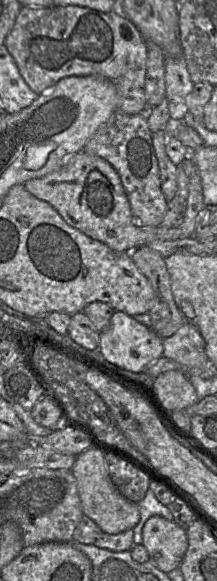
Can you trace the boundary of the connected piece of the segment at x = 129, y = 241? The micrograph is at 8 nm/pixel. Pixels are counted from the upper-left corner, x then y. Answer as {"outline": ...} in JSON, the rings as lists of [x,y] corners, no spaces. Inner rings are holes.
{"outline":[[[84,151],[69,157],[57,171],[26,181],[24,187],[37,199],[49,203],[69,226],[106,244],[115,252],[131,253],[153,241],[182,238],[179,226],[136,225],[118,173],[104,159]]]}

